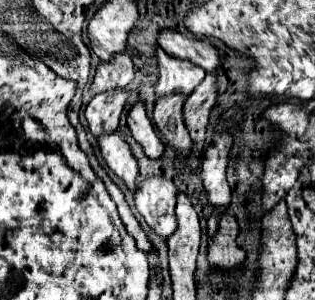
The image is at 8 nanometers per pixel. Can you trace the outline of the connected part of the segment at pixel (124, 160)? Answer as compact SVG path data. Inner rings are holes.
M119 133L103 135L99 139L99 149L101 149L101 155L103 155L105 163L109 165L109 169L119 179L123 179L123 183L127 185L127 189L131 193L135 193L137 191L135 183L137 183L137 177L139 177L139 167L137 167L135 157L131 155L129 145L123 141L123 137Z

